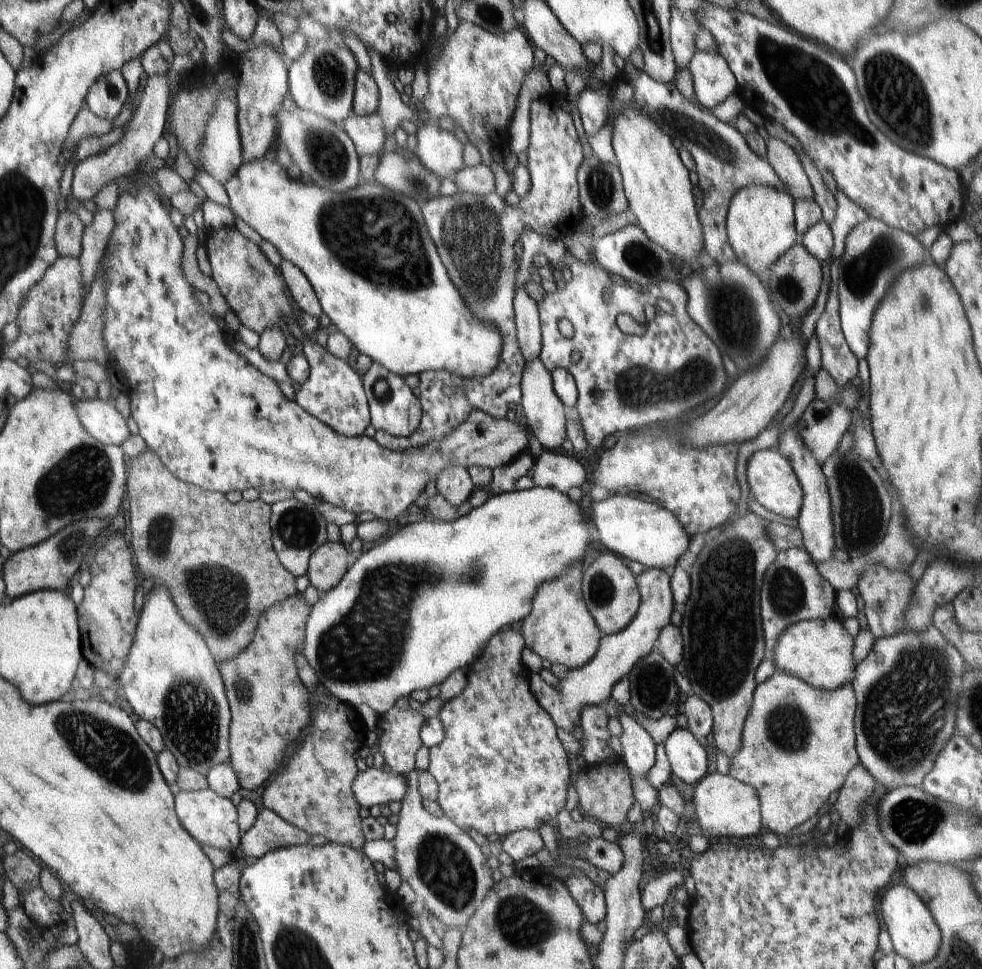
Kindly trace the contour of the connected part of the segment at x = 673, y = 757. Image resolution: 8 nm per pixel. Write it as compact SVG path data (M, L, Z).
M675 729L663 743L671 772L685 784L696 784L706 776L708 758L703 741L688 729Z

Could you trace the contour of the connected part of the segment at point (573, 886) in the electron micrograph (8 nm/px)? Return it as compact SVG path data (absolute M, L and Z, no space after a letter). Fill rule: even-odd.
M576 869L576 872L564 880L568 892L580 906L583 915L592 924L602 922L606 916L606 903L604 890L594 884L584 872Z

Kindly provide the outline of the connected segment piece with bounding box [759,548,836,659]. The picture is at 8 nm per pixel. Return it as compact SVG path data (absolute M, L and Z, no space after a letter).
M791 548L777 552L776 560L768 566L762 579L759 600L761 623L765 638L765 658L772 659L776 640L780 634L796 624L810 619L827 619L834 616L835 588L826 582L816 570L813 558L805 548Z

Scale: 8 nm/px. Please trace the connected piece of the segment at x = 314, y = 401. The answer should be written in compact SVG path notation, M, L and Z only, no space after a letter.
M304 333L304 342L297 343L296 349L303 353L309 364L308 378L296 391L296 404L342 436L364 435L364 430L371 424L371 414L358 373L350 367L348 362L336 358L327 351L327 348L318 345L309 334Z

